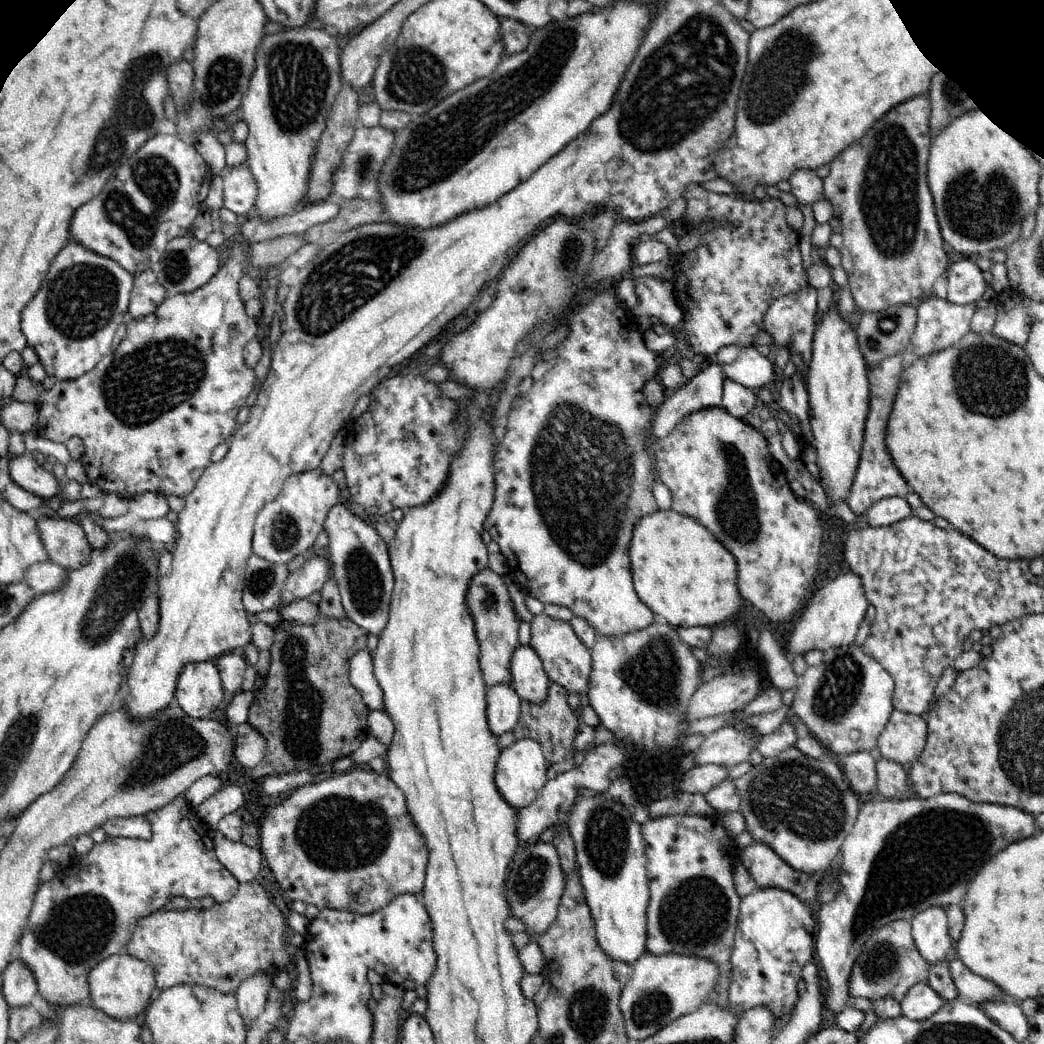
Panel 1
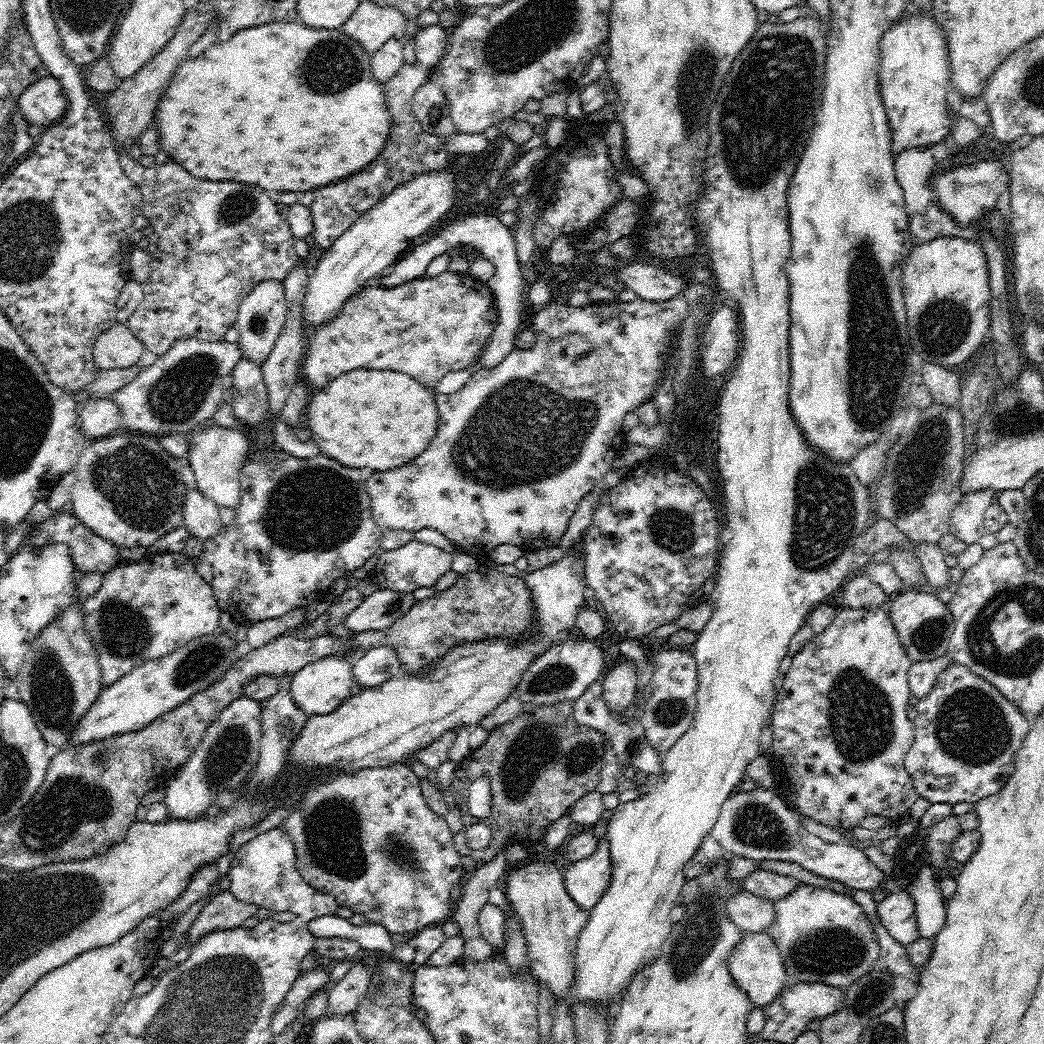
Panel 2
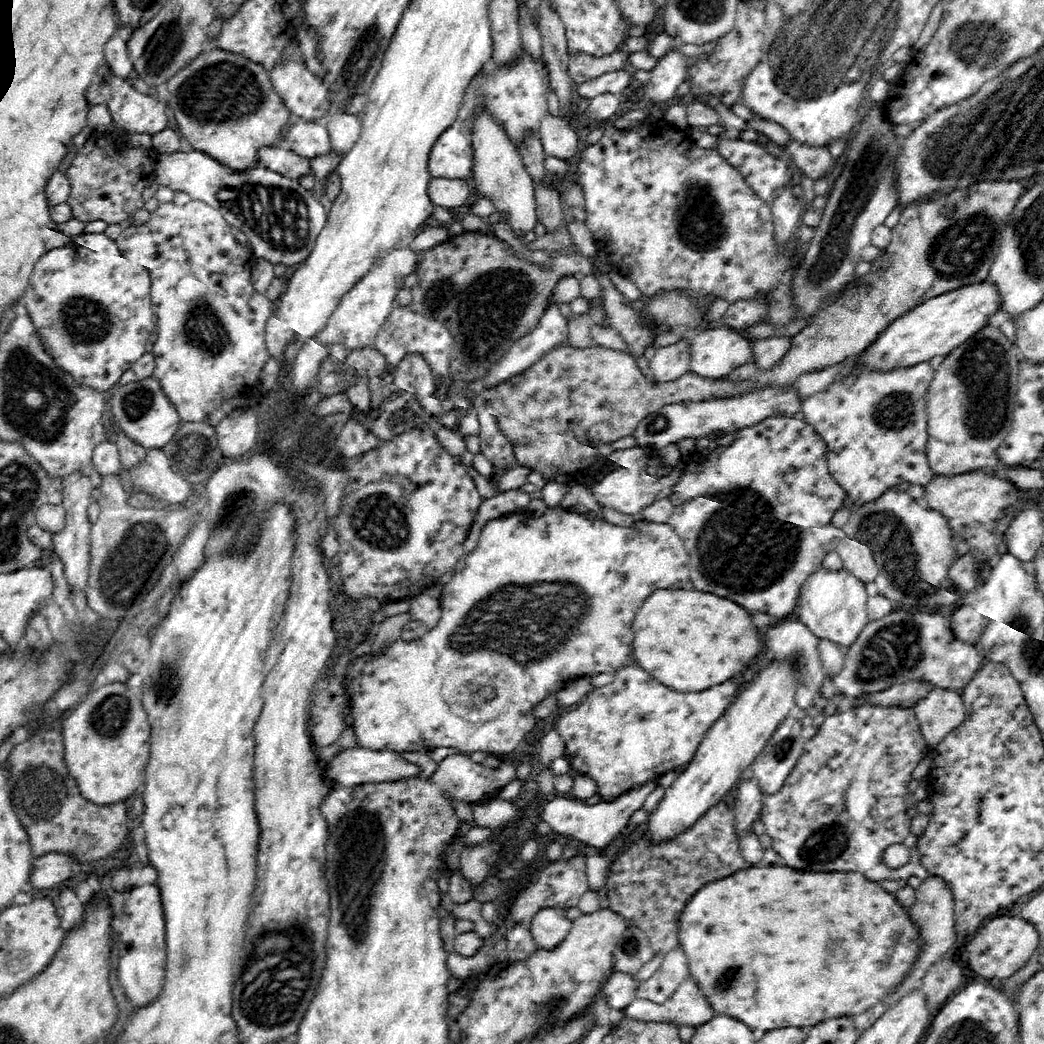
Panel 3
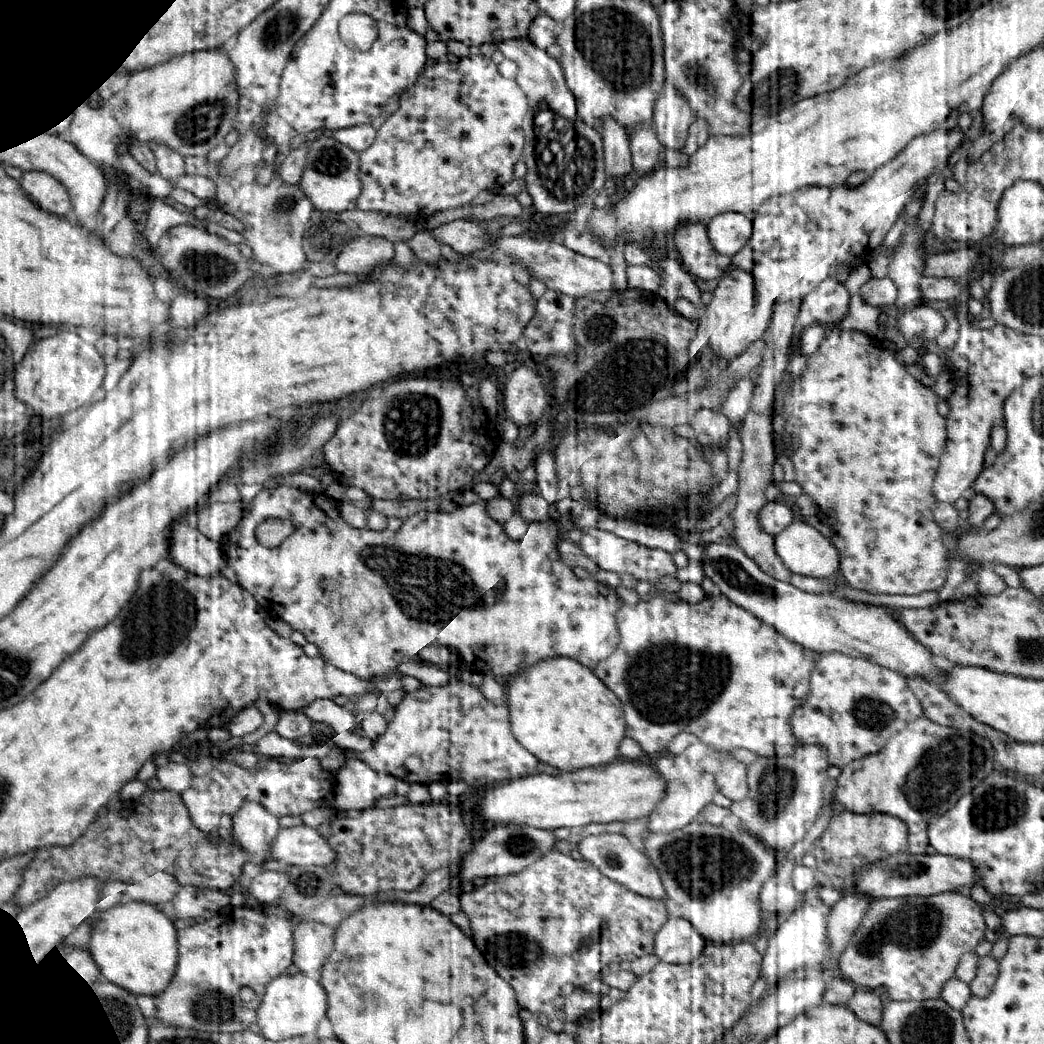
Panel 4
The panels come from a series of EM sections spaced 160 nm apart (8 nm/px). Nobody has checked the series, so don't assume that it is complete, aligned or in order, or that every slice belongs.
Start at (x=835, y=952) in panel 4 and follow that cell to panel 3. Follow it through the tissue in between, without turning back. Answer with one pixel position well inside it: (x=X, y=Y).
(x=1024, y=536)

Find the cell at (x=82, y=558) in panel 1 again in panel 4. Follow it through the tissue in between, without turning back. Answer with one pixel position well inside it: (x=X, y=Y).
(x=618, y=161)

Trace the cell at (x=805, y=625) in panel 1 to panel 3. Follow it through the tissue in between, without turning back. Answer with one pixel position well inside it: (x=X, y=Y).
(x=770, y=769)

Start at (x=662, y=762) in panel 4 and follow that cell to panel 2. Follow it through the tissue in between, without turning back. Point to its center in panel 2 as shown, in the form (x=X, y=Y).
(x=218, y=455)

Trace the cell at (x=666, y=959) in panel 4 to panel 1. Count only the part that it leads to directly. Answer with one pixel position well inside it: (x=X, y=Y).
(x=902, y=737)

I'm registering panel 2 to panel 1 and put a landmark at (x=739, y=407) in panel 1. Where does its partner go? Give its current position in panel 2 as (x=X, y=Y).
(x=476, y=279)

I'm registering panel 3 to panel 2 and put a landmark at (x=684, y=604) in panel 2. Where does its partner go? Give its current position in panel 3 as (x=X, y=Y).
(x=373, y=443)

